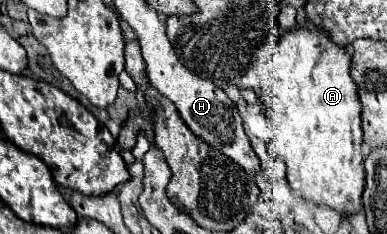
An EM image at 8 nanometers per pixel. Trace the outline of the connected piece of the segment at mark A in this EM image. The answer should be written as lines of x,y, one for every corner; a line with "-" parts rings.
295,27
295,31
287,31
281,35
279,39
279,45
277,45
277,53
267,61
267,87
261,101
265,103
267,107
267,117
271,119
273,123
273,129
275,129
275,135
273,135
273,147
277,149
279,157
285,161
287,165
287,181
293,189
299,189
303,193
303,197
311,203
317,203
317,205
329,205
331,209
343,213
343,215
353,215
357,211
361,211
361,193
363,193
363,187
365,187
365,169
363,169
363,157
361,157
361,141
363,141
363,131
361,131
361,103
359,103
359,95
357,95
357,83
351,79
351,55
331,43
331,37
323,31
323,29
309,29
309,27

